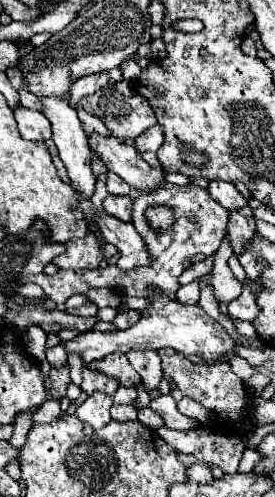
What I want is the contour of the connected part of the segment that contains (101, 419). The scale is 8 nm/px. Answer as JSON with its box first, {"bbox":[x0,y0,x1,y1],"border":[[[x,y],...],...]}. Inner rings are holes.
{"bbox":[75,392,113,430],"border":[[[95,392],[95,394],[91,394],[91,396],[77,408],[75,416],[77,416],[81,422],[85,422],[85,424],[89,424],[89,426],[93,426],[93,428],[97,430],[97,428],[103,428],[105,424],[111,422],[111,416],[109,416],[109,408],[111,408],[111,406],[113,406],[113,398],[111,398],[111,396],[101,394],[101,392]]]}

